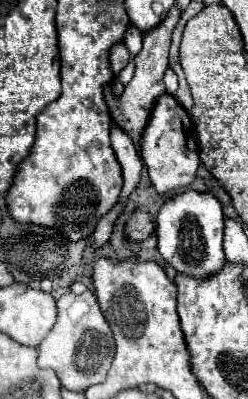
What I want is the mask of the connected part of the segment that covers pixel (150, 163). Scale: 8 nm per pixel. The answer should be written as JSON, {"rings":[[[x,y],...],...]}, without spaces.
{"rings":[[[162,96],[152,114],[150,122],[142,134],[142,146],[140,146],[140,156],[146,164],[148,176],[156,192],[176,192],[182,190],[184,186],[190,186],[196,178],[196,170],[200,164],[198,158],[198,144],[196,144],[196,134],[190,116],[182,108],[182,104],[174,96]]]}

